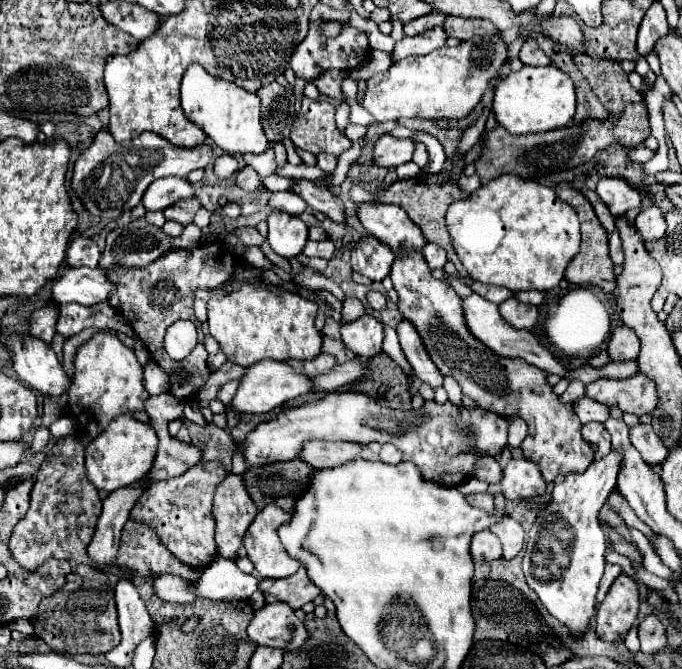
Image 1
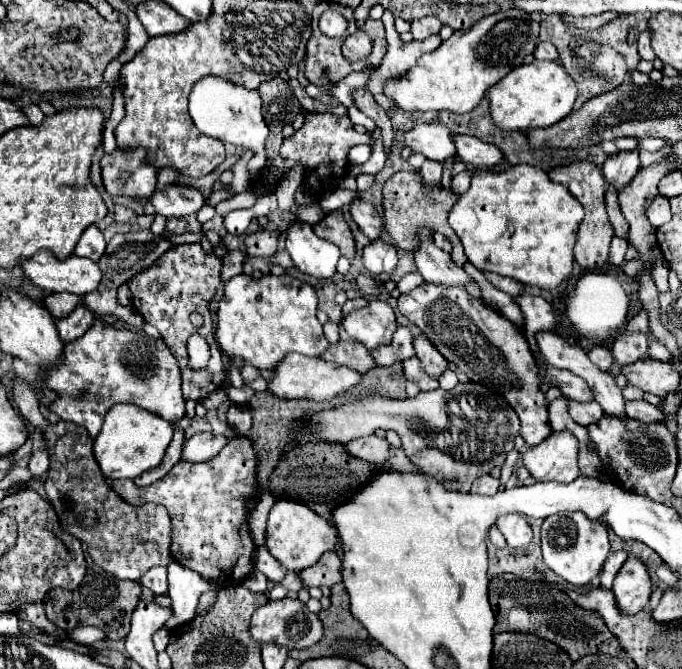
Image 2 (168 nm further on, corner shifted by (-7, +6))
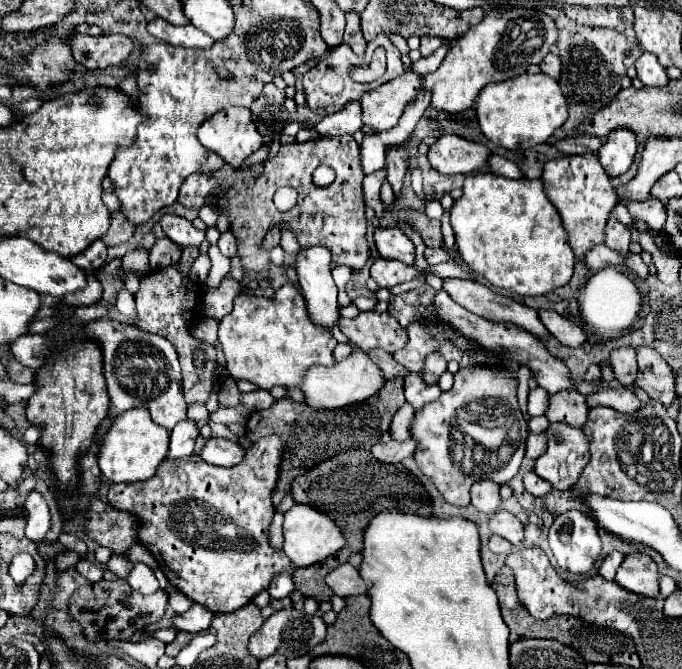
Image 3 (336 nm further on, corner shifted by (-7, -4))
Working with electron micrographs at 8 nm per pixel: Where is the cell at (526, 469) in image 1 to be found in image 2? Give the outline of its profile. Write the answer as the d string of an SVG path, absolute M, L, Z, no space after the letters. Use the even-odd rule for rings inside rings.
M559 431L521 453L521 459L535 481L569 483L579 477L577 451L577 439L567 431Z

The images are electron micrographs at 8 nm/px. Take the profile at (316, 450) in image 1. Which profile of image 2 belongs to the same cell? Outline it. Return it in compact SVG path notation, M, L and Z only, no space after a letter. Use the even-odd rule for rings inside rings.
M369 435L363 439L355 439L349 441L345 445L345 453L349 453L351 457L369 461L369 463L377 463L383 465L389 457L389 443L377 435Z

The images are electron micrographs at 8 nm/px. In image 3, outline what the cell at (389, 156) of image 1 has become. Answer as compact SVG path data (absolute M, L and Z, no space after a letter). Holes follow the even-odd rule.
M443 135L429 147L429 161L439 173L457 175L471 173L487 167L491 151L475 141L467 141L459 135Z

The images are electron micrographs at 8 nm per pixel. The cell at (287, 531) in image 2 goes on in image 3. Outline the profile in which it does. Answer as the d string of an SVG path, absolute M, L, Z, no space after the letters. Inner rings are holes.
M297 503L293 509L289 509L285 513L283 537L285 537L283 549L297 567L309 567L313 563L319 563L319 561L331 557L333 553L337 553L345 545L341 527L329 515L317 511L309 505L303 505L303 503Z

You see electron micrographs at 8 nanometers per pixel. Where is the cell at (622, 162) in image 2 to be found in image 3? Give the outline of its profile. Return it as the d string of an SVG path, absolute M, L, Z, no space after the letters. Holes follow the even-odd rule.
M619 127L613 129L599 147L599 161L605 167L607 175L615 179L617 175L625 173L631 167L635 151L637 151L637 135L631 129Z

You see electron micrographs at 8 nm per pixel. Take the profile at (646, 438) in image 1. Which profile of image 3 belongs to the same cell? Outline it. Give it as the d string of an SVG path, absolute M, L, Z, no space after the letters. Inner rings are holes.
M601 387L595 393L589 393L585 397L585 401L587 401L587 407L607 405L607 407L613 407L615 411L621 411L621 413L631 413L631 411L637 411L641 407L635 393L631 389L625 389L625 387L619 387L619 389Z

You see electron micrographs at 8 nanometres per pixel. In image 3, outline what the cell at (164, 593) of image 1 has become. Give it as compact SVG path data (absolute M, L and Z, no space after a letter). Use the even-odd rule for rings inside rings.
M137 563L131 573L127 575L127 583L135 589L135 591L141 591L143 595L151 595L153 591L159 589L159 583L151 571L151 567L143 565L143 563Z

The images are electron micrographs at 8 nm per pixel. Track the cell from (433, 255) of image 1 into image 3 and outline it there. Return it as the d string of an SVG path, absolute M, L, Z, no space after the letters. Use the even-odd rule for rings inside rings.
M427 247L427 249L425 249L425 259L427 259L427 263L429 263L429 265L435 265L435 263L449 261L449 259L451 259L451 255L449 255L443 247L439 247L439 249Z

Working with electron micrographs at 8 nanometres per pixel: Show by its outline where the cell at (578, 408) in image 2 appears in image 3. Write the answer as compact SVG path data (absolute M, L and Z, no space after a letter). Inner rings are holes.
M559 391L549 395L549 407L545 411L545 417L549 421L565 421L573 427L583 427L587 419L587 403L585 397L577 391Z

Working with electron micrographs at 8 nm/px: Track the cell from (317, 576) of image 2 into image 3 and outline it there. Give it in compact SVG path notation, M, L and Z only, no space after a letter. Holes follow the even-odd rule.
M343 563L337 569L333 569L327 575L327 585L333 589L335 595L339 597L349 597L349 595L367 595L367 585L359 575L359 569Z

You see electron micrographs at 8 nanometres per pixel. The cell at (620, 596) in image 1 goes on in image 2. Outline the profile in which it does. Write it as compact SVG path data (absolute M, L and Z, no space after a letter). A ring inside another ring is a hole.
M631 555L617 573L611 591L621 615L635 615L645 609L651 595L651 577L643 561Z

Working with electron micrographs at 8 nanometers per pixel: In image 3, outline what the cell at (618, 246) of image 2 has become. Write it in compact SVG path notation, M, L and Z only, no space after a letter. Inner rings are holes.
M595 245L585 253L585 265L593 271L599 271L603 267L619 267L623 265L623 257L615 255L607 245Z

